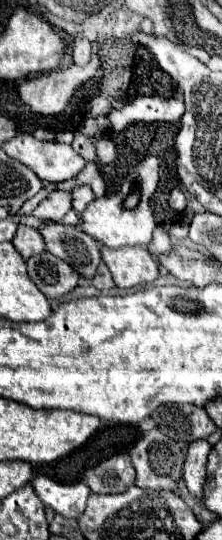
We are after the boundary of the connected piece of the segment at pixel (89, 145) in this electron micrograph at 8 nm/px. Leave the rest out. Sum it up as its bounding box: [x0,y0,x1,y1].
[71,131,97,161]

